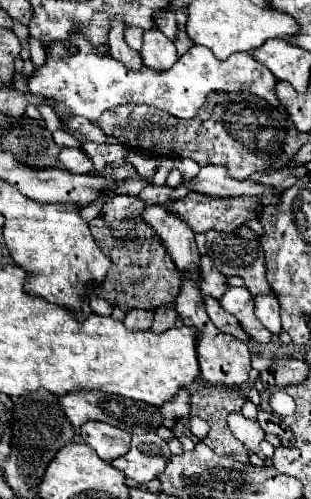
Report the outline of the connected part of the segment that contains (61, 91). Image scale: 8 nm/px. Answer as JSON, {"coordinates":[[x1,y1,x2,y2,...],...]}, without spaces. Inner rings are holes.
{"coordinates":[[74,30,68,42,52,42,46,48,46,54,46,62,40,68,36,68,28,80,30,92,48,100,52,98,56,102,62,102,72,110,72,114,80,114,92,122,104,110,120,104,148,104,176,118,194,118,200,106,204,104,206,96,214,90,250,90,252,94,280,108,280,102,274,92,278,80,266,66,254,60,248,52,232,54,228,60,222,62,208,48,192,46,184,56,180,56,180,60,170,70,150,70,148,66,142,66,142,70,126,70,126,66,122,66,122,62,114,60,110,54,98,54,90,46,86,34],[68,44,76,44,80,52,70,56]]}

